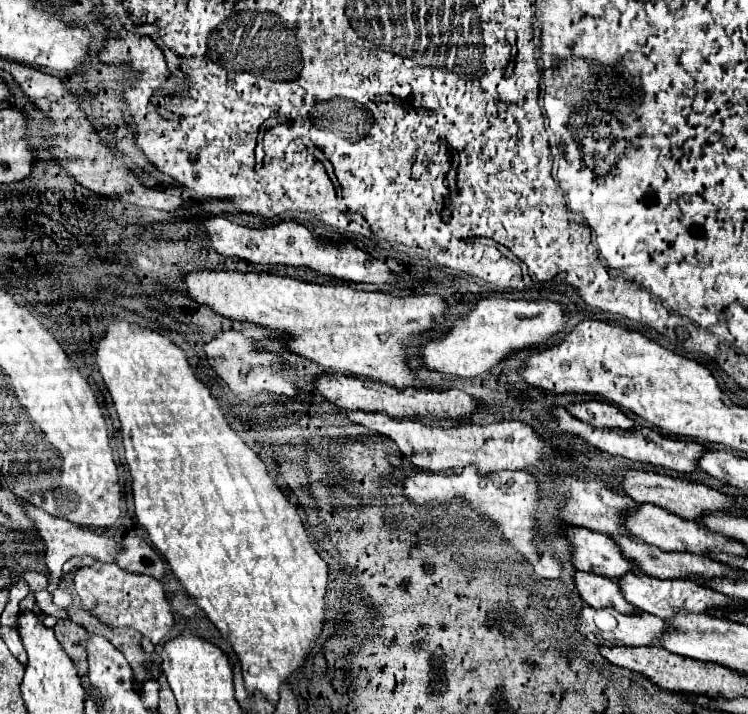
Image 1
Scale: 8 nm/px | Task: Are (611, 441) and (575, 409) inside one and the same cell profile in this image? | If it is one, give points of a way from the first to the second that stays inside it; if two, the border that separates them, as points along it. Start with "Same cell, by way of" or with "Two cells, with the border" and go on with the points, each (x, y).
Two cells, with the border (566, 408), (575, 418), (593, 428), (618, 429), (618, 431), (630, 432), (638, 425)

